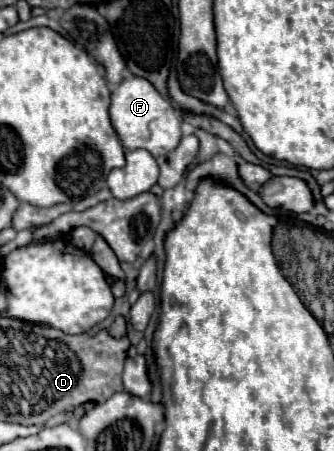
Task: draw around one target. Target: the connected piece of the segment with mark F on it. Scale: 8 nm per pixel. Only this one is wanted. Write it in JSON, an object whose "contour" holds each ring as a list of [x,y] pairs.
{"contour":[[[131,77],[125,79],[113,93],[111,93],[111,107],[109,107],[111,123],[123,143],[125,149],[145,149],[153,157],[171,153],[181,139],[181,113],[171,105],[171,101],[161,95],[147,79]]]}

